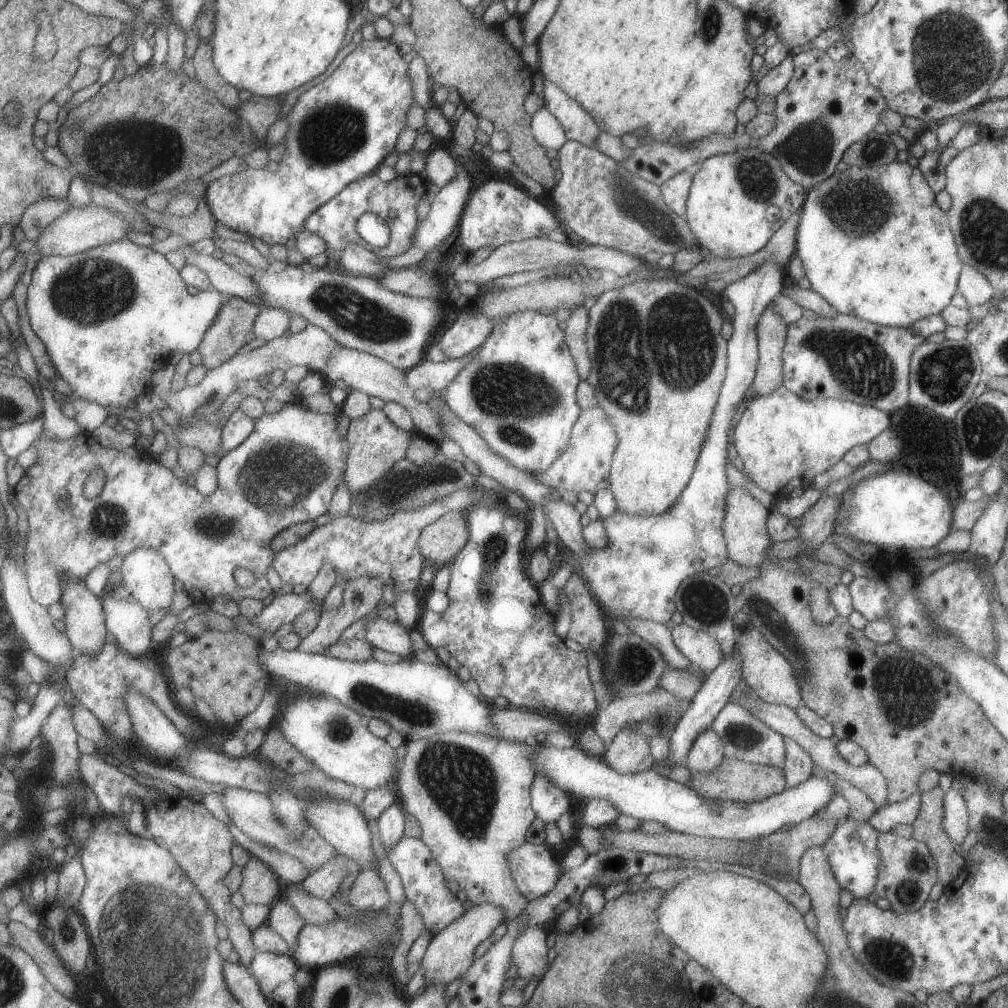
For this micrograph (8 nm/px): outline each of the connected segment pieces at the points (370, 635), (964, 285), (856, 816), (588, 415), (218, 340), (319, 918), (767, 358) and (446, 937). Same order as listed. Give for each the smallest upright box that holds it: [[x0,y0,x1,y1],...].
[[366,616,414,660],[957,266,993,307],[812,764,875,822],[534,405,617,494],[199,295,262,368],[282,884,338,927],[750,302,787,397],[420,903,504,988]]

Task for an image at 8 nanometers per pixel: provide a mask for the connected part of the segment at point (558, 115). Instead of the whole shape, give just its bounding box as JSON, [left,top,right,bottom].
[543,80,601,147]

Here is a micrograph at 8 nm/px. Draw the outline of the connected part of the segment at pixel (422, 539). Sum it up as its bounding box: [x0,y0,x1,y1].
[417,512,469,568]

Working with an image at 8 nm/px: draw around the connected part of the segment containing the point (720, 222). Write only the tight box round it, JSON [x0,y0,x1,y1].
[684,149,806,259]

